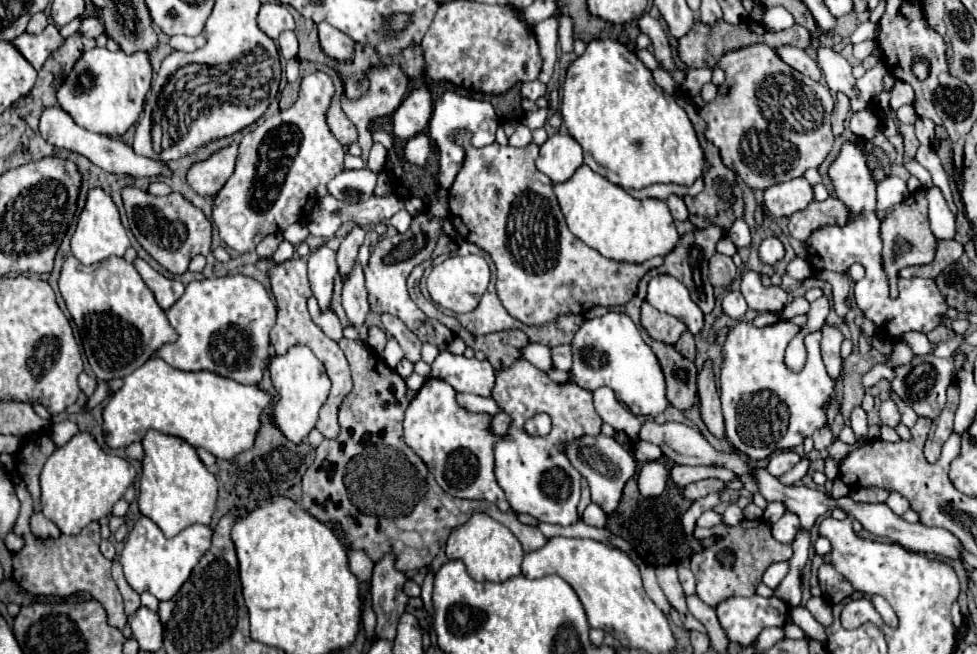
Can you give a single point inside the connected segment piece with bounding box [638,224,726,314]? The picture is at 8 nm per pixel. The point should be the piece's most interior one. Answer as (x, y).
(688, 262)

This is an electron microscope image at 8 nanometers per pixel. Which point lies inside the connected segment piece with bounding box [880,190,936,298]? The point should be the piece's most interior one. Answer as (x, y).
(906, 235)

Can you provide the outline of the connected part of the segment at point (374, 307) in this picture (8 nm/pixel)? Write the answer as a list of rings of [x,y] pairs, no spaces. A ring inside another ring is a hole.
[[[416,214],[416,218],[412,220],[410,228],[404,232],[404,234],[396,234],[392,238],[382,238],[372,254],[370,254],[370,260],[368,260],[368,266],[364,270],[364,278],[366,278],[366,292],[368,292],[368,304],[370,304],[370,310],[376,312],[376,314],[392,314],[396,312],[396,316],[418,336],[420,342],[430,342],[430,344],[436,344],[440,350],[444,348],[442,342],[448,342],[450,338],[454,338],[454,334],[444,326],[440,324],[438,320],[434,318],[428,318],[414,302],[412,298],[408,296],[408,290],[406,290],[406,278],[410,274],[410,270],[424,262],[424,260],[430,260],[432,256],[432,250],[436,246],[436,240],[438,240],[438,234],[440,232],[446,232],[448,236],[454,236],[454,226],[448,222],[448,220],[440,220],[440,218],[426,218],[426,214]]]

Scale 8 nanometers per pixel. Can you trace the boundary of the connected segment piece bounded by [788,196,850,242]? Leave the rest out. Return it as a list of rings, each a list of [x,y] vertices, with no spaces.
[[[830,196],[822,202],[812,200],[804,210],[792,214],[788,218],[788,230],[790,230],[790,236],[804,242],[818,226],[826,226],[830,222],[842,226],[846,218],[850,218],[850,214],[846,214],[846,208],[842,206],[842,202]]]

